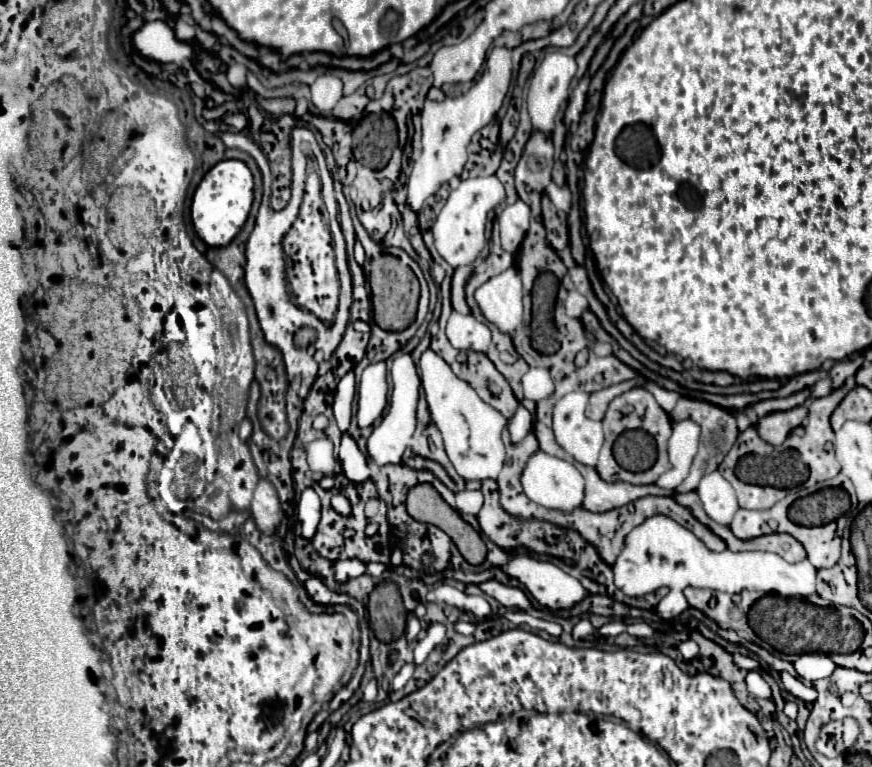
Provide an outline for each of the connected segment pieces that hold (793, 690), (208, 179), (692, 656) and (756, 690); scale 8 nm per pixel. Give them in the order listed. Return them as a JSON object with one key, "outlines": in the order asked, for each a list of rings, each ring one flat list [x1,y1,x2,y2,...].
{"outlines":[[[786,671,780,672,780,679,786,691,795,696,798,700,814,702,817,698,817,692,814,688,806,686,799,678,790,675]],[[223,160,215,164,193,194,191,218,197,236,211,248,227,246,243,228,253,202,253,176,241,160]],[[690,638,681,643,677,649,685,660,697,660,700,656,698,645]],[[759,670,749,671,746,675,745,682,750,694,757,698,772,700,771,688]]]}

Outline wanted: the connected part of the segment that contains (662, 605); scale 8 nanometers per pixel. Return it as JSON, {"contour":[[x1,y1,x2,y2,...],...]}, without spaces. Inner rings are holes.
{"contour":[[671,590,671,592,653,608,653,612,655,612,659,618,663,618,663,620,671,620,671,618,679,616,681,612,685,612,687,608,689,608,689,604,687,604,683,592]]}

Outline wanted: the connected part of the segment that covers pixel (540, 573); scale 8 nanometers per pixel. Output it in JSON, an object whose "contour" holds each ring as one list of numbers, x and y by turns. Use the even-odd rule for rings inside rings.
{"contour":[[513,556,503,572,525,584,533,598,549,610,573,608,589,596,577,578,551,562,539,562,531,556]]}

